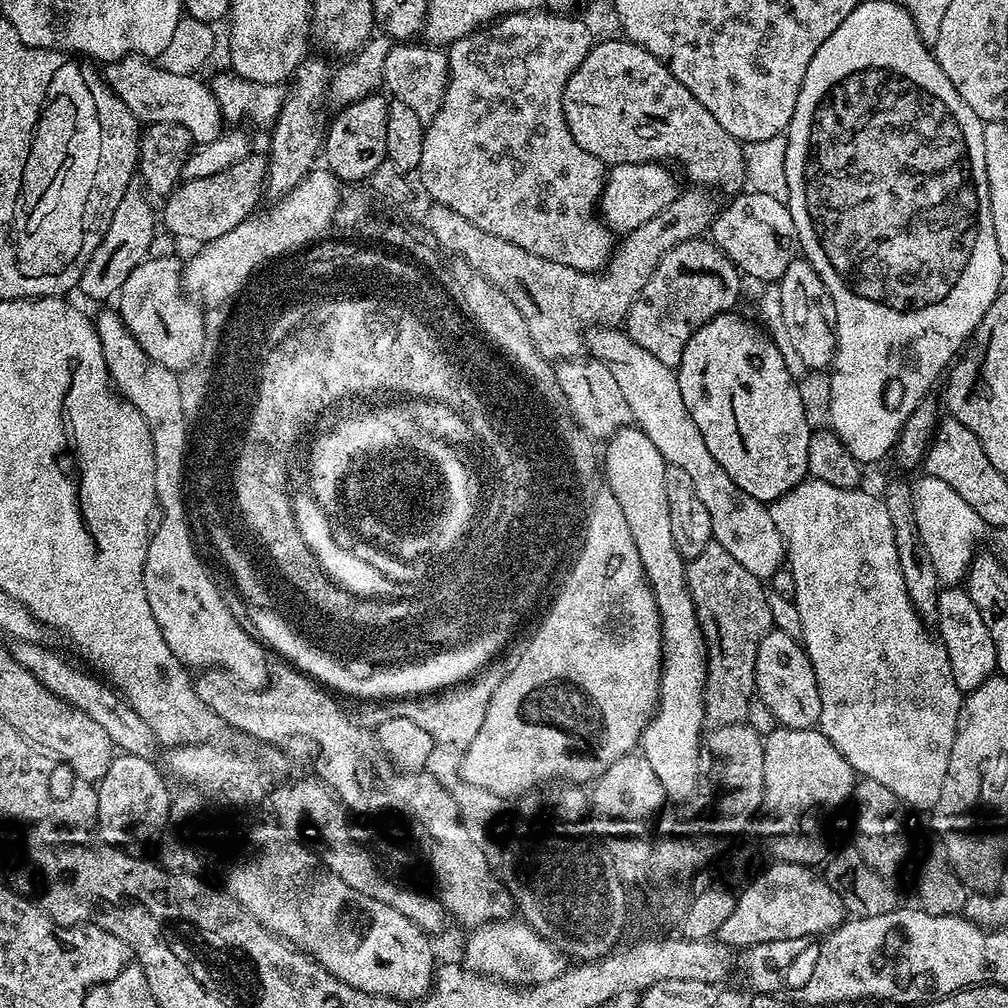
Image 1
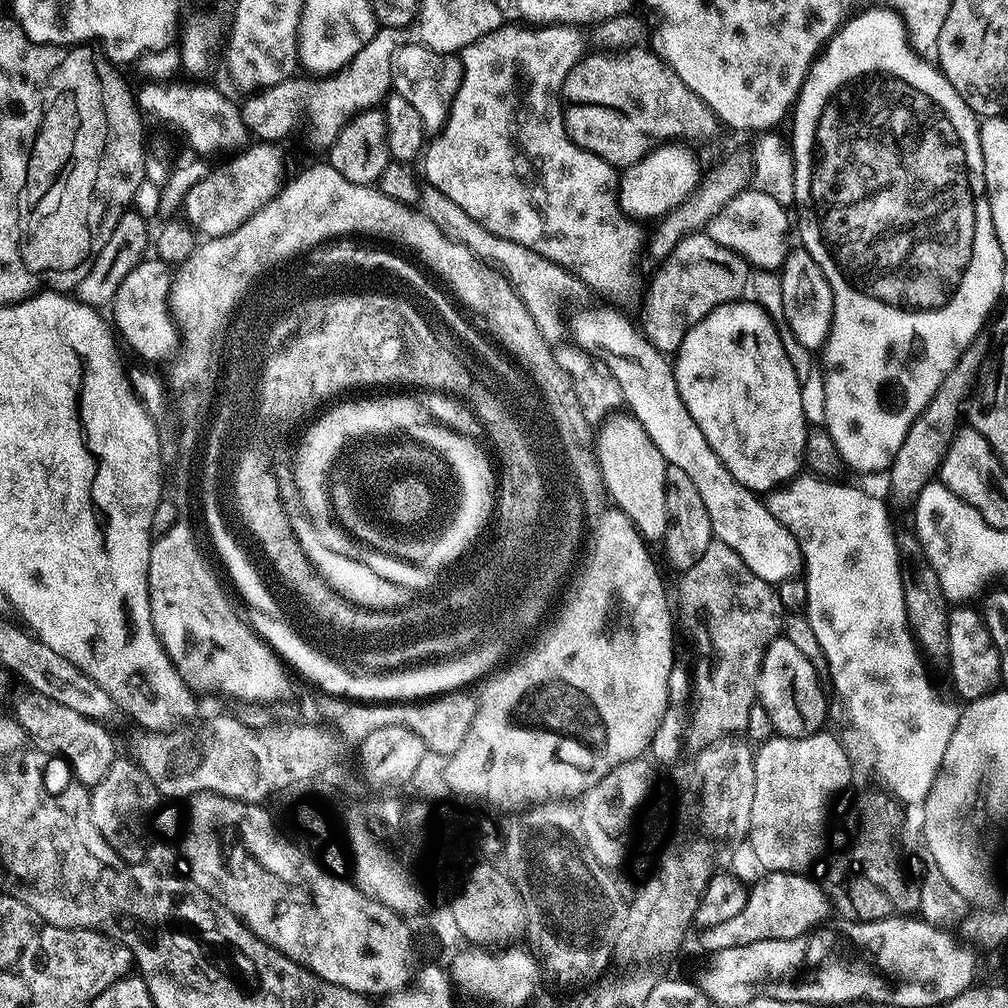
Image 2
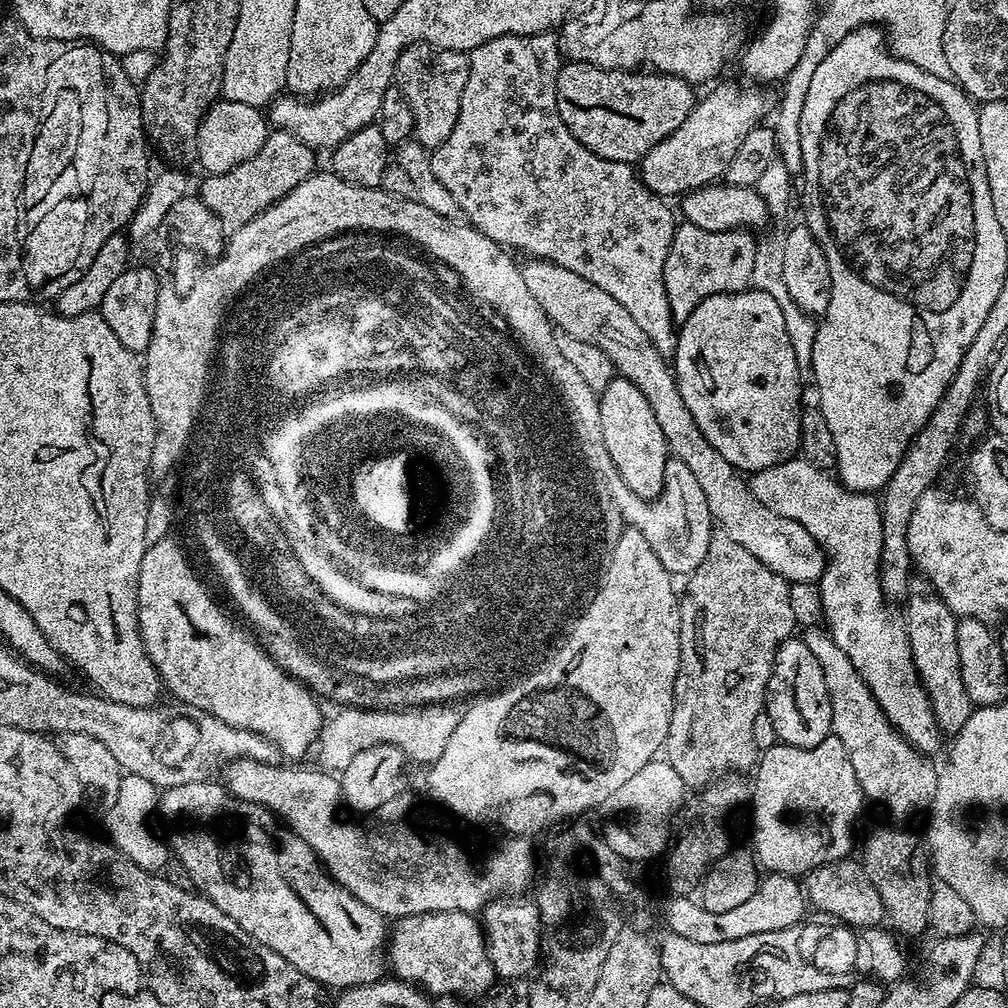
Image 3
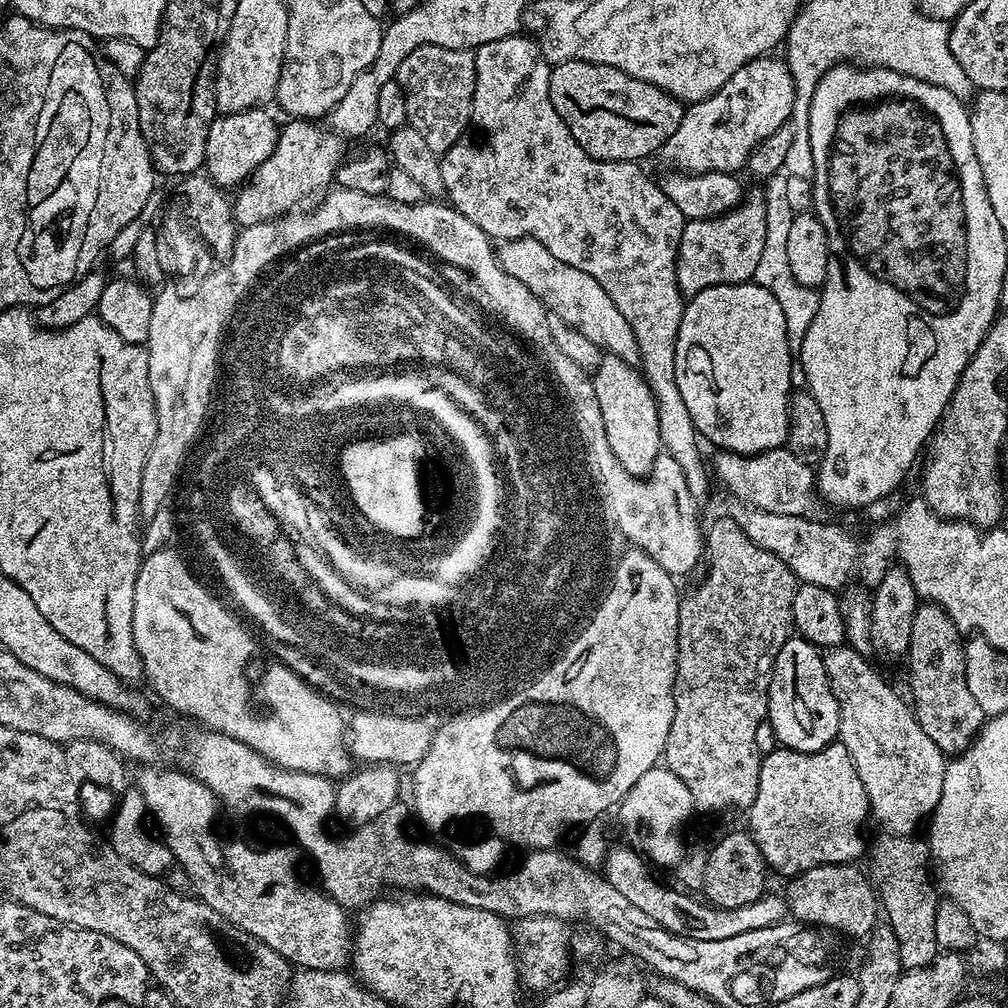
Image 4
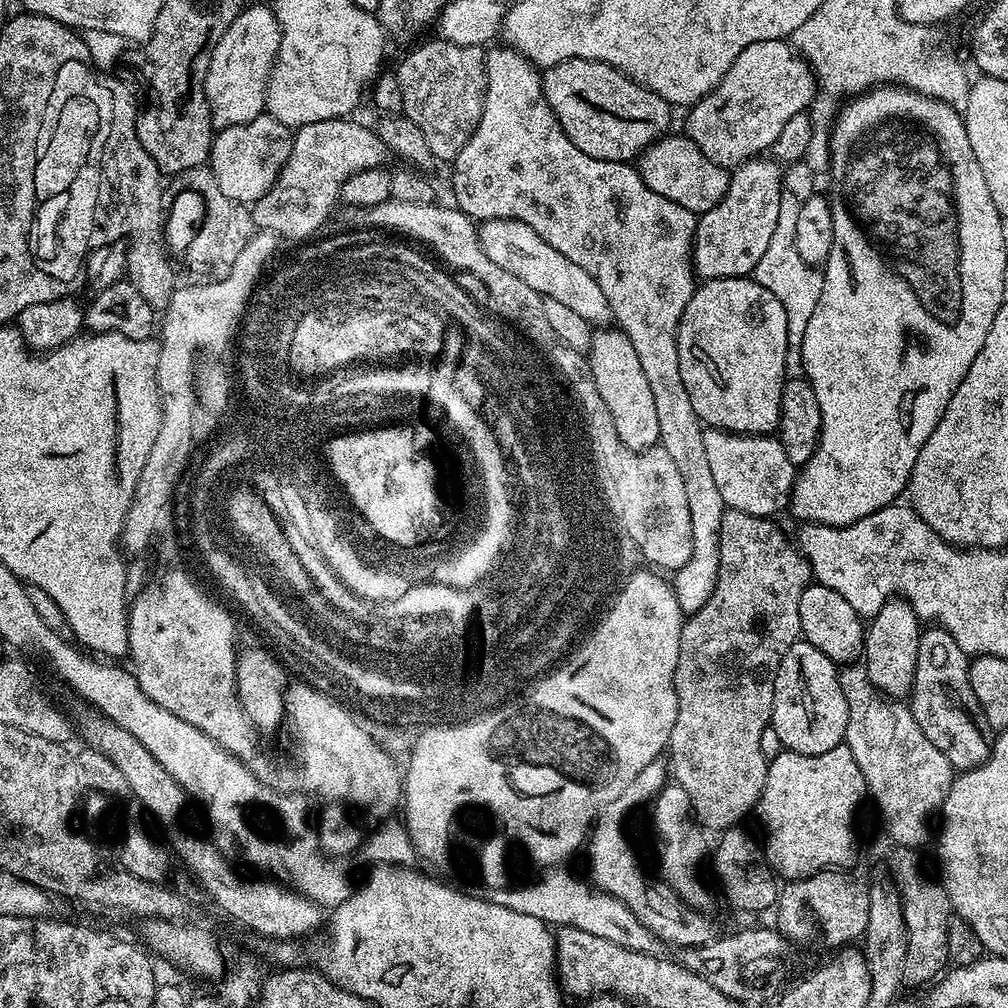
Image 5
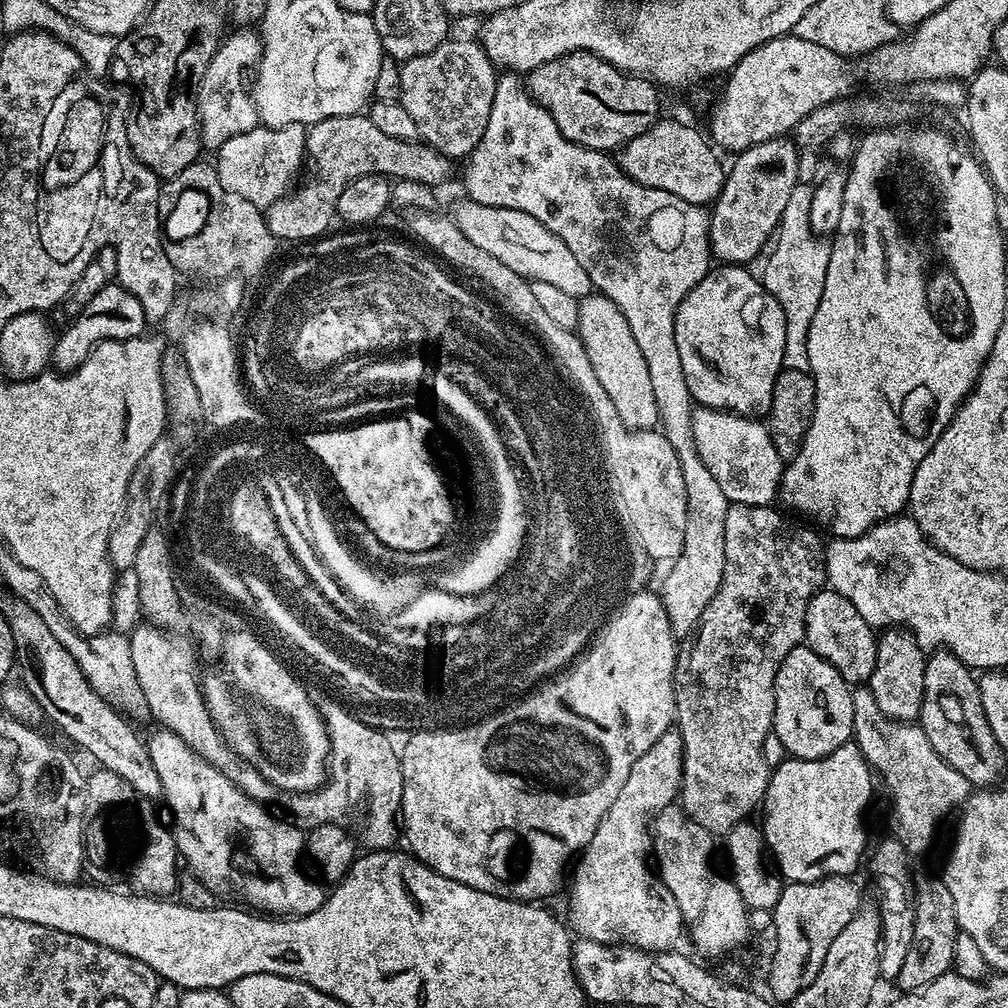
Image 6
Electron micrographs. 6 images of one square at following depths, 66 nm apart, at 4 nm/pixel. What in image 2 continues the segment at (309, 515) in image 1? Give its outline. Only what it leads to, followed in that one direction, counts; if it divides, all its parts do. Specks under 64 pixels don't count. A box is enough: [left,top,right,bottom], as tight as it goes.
[288,512,418,612]

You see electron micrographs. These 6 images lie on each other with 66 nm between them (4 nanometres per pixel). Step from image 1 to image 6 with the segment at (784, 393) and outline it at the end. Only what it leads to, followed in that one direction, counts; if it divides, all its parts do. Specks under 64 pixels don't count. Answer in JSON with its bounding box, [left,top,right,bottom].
[674,266,786,418]

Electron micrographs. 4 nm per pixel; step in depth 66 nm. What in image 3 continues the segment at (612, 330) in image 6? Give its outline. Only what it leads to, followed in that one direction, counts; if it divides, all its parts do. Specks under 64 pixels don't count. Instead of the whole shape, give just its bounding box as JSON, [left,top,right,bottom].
[598,374,670,500]

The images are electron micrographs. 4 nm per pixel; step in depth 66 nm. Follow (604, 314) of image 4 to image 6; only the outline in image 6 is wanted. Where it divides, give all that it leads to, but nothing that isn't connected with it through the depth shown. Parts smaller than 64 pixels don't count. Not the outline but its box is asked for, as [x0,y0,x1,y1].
[454,198,593,297]

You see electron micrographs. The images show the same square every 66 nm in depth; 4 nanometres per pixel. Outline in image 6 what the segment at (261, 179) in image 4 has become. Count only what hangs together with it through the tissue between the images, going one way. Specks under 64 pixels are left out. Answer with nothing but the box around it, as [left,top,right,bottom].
[264,114,450,242]

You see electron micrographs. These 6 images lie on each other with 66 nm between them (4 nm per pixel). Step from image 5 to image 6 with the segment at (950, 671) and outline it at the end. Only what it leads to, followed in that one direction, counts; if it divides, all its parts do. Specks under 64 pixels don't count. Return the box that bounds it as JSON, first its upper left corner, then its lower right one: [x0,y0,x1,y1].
[918,651,1006,782]

